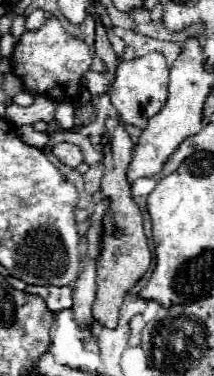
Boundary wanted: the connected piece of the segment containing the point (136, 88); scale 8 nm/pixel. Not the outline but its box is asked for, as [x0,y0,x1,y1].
[109,53,169,129]

